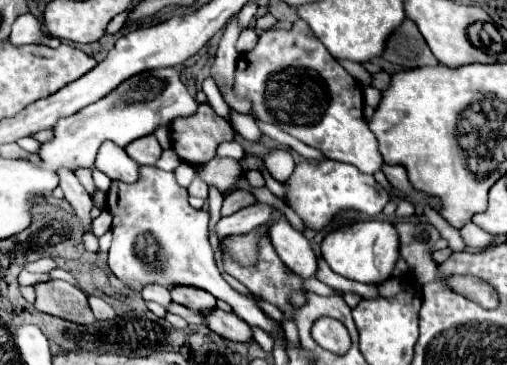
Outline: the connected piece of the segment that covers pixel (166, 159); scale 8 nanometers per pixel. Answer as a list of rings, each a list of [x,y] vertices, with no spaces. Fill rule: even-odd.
[[[167,149],[167,151],[159,157],[159,161],[157,161],[155,167],[165,169],[165,171],[175,171],[179,165],[181,165],[181,161],[177,161],[177,153],[173,153],[173,149]]]

